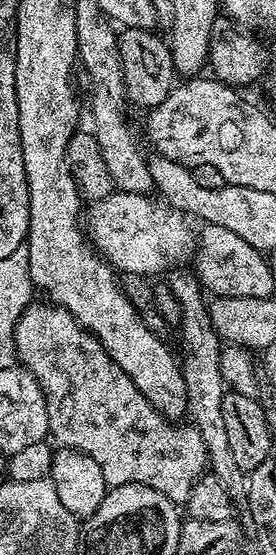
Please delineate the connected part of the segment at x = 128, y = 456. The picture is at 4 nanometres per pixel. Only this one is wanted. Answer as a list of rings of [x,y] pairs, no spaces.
[[[32,302],[21,314],[16,326],[16,355],[19,363],[32,372],[48,404],[48,431],[57,445],[90,454],[102,470],[109,486],[152,484],[173,501],[184,502],[209,467],[205,442],[197,428],[177,426],[166,420],[134,386],[132,379],[106,354],[95,336],[83,328],[65,308],[51,302]]]

